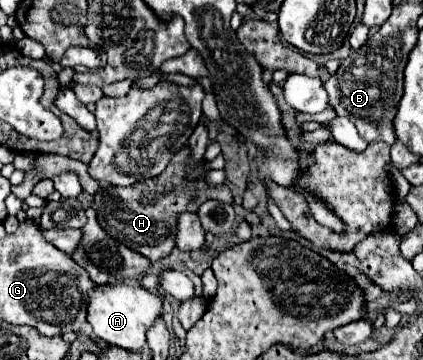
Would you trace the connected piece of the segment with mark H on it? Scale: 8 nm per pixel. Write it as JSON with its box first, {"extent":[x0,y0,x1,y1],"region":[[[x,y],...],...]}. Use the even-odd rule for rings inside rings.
{"extent":[95,149,233,261],"region":[[[181,149],[173,161],[167,165],[161,177],[153,177],[149,181],[139,181],[129,187],[107,187],[95,195],[95,211],[101,227],[119,243],[129,249],[141,253],[149,261],[157,261],[167,257],[175,247],[177,233],[177,217],[185,211],[197,211],[205,201],[217,199],[223,203],[233,203],[231,191],[225,185],[209,187],[201,179],[189,181],[185,179],[185,165],[189,159],[189,149]]]}

